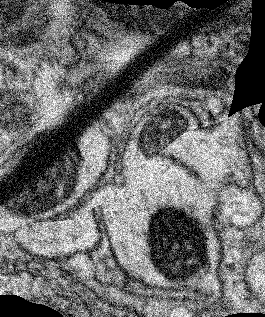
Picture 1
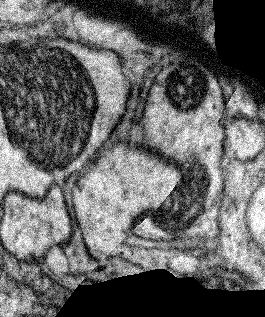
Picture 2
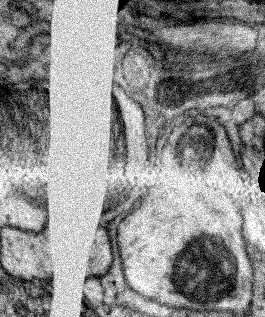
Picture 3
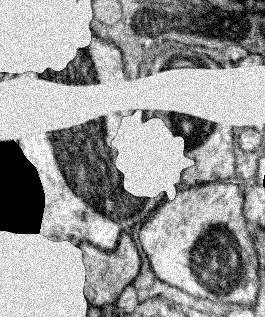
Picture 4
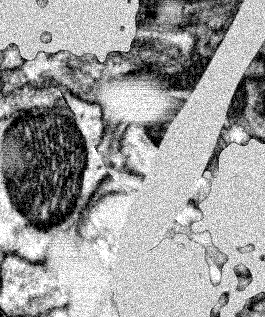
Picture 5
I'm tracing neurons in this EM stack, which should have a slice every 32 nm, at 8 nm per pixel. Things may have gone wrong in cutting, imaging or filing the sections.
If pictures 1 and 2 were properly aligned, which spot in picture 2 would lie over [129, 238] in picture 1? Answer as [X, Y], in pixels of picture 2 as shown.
[105, 236]

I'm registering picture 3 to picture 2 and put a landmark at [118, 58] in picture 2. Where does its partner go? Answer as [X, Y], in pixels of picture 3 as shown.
[144, 114]

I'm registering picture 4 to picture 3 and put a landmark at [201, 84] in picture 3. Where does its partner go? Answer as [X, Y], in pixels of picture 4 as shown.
[171, 19]

